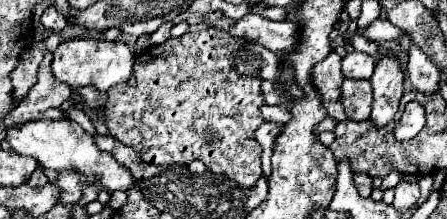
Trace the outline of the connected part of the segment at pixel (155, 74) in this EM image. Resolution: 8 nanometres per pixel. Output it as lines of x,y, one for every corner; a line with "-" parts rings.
196,24
192,26
184,36
180,38
170,38
166,40
164,44
160,46
152,46
148,52
144,52
142,56
136,58
135,64
133,66
134,76
136,76
136,86
131,86
127,83
120,83
115,86
112,86
108,90
108,106
106,106
106,126
110,130
112,136
116,136
122,144
126,146
132,146
136,152
140,152
140,158
148,164
190,164
192,160
202,160
208,170
216,172
216,174
224,174
228,176
230,180
236,180
238,184
242,186
252,186
260,176
262,176
262,168
260,168
260,154
262,154
262,146
256,142
254,138
254,132
256,128
266,122
262,118
262,112
260,108
264,106
264,96
262,96
262,80
260,78
246,78
242,74
238,74
234,70
234,54
246,46
250,40
248,38
234,38
230,36
226,30
218,30
214,28
212,24

